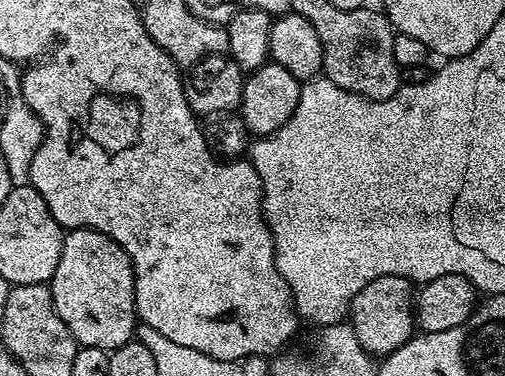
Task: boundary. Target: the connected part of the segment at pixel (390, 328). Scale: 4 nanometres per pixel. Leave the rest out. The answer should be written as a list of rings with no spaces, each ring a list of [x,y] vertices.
[[[402,276],[375,278],[354,298],[351,327],[366,352],[384,358],[415,335],[415,288]]]

